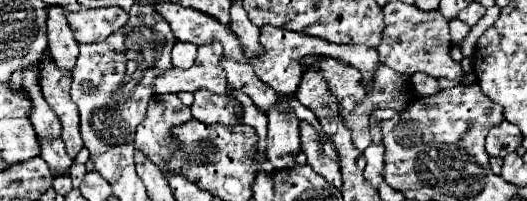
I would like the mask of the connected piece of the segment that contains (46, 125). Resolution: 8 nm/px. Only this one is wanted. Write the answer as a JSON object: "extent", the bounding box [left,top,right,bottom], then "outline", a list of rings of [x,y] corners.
{"extent":[23,66,61,142],"outline":[[[35,66],[25,72],[23,88],[29,92],[29,98],[33,102],[33,112],[31,112],[31,122],[37,132],[39,142],[41,140],[55,140],[61,138],[61,122],[57,114],[47,106],[47,102],[41,96],[39,84],[35,82]]]}

